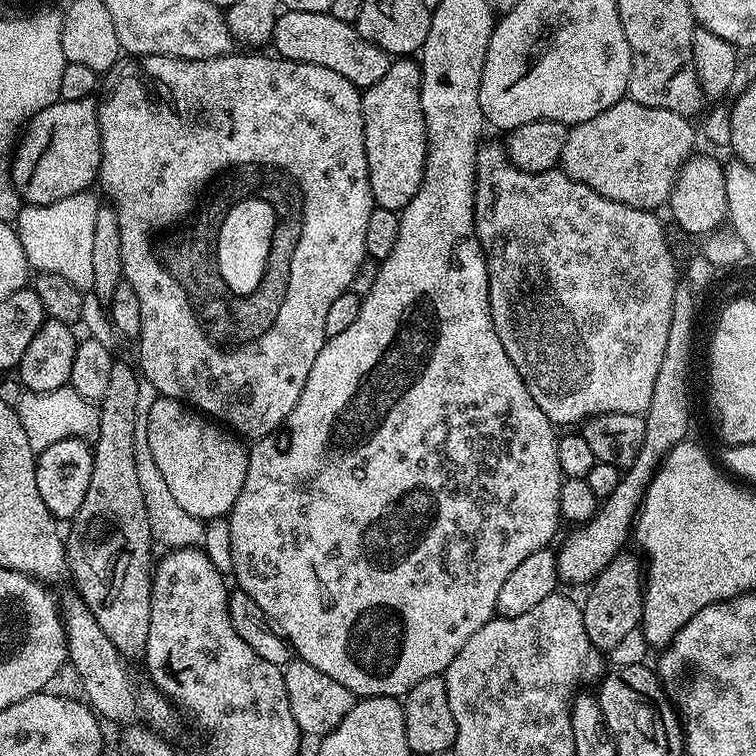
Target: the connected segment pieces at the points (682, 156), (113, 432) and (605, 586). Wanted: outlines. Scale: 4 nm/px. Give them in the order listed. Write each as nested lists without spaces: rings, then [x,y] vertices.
[[[625,98],[610,110],[569,127],[559,167],[570,178],[614,202],[656,210],[659,204],[667,205],[681,168],[697,151],[698,132],[692,129],[692,123],[674,110],[642,106]]]
[[[120,358],[113,359],[110,366],[106,394],[98,401],[100,425],[92,450],[90,486],[78,514],[70,521],[72,533],[66,536],[66,555],[67,571],[70,576],[72,572],[76,583],[75,595],[94,614],[102,634],[114,642],[125,660],[136,662],[143,657],[146,638],[150,638],[154,541],[142,482],[138,482],[136,419],[142,416],[142,380],[137,369],[132,368]]]
[[[621,554],[613,558],[595,580],[591,581],[587,589],[588,597],[582,600],[584,625],[590,642],[600,649],[601,653],[608,654],[630,630],[640,628],[644,618],[644,585],[642,579],[642,564],[629,554]]]

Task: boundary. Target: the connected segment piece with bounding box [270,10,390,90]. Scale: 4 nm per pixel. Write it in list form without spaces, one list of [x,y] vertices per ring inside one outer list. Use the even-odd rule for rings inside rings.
[[[303,10],[281,11],[276,18],[274,34],[270,41],[275,55],[294,62],[306,62],[314,66],[326,66],[326,70],[334,70],[334,74],[342,74],[346,82],[358,89],[374,86],[382,74],[386,74],[390,57],[374,42],[366,42],[362,34],[358,34],[355,23],[339,21],[330,12],[322,14],[305,14]]]

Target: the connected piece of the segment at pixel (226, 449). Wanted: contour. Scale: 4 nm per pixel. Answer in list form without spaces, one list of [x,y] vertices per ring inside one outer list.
[[[161,395],[155,399],[146,408],[146,443],[158,470],[162,470],[170,494],[194,518],[207,522],[227,517],[234,502],[238,502],[238,494],[242,494],[242,482],[246,482],[249,449],[243,448],[241,441],[219,423],[193,410],[183,400]]]

